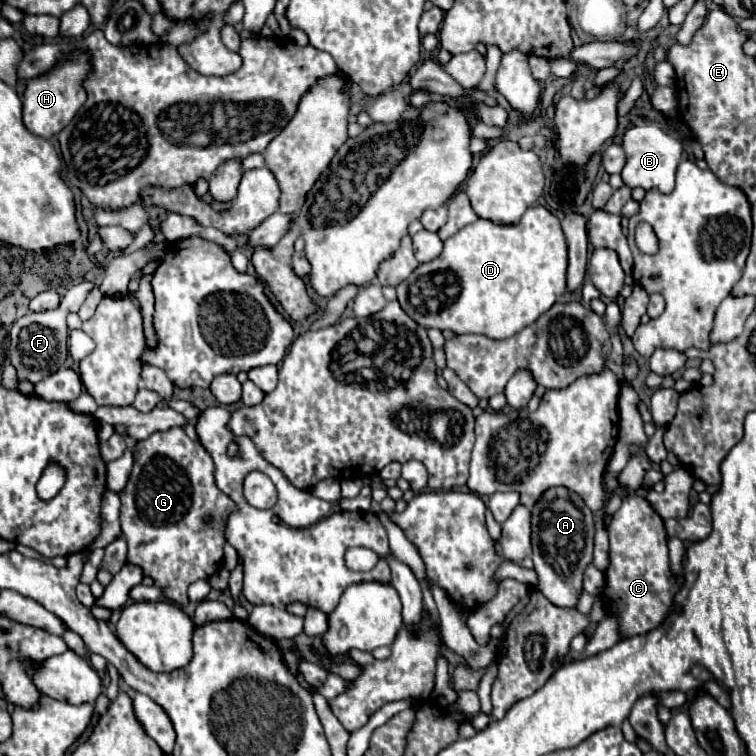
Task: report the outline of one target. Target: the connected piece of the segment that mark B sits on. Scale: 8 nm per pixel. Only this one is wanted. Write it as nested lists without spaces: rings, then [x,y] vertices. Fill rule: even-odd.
[[[656,125],[632,127],[624,133],[622,147],[626,151],[626,167],[622,169],[622,179],[628,187],[642,187],[646,191],[658,189],[660,193],[668,195],[674,191],[676,181],[676,167],[682,157],[682,143],[676,135],[662,131]]]

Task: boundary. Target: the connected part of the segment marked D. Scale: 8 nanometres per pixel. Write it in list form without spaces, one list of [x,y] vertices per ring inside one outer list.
[[[532,205],[526,209],[526,213],[522,215],[522,219],[516,223],[516,225],[498,225],[490,219],[478,219],[466,227],[462,227],[456,235],[452,235],[450,239],[444,241],[444,249],[442,253],[428,261],[428,263],[422,263],[416,271],[412,271],[412,275],[408,277],[408,291],[406,291],[406,281],[402,281],[396,291],[398,291],[398,303],[402,305],[402,309],[406,311],[408,317],[412,317],[418,325],[422,327],[436,327],[436,329],[450,329],[454,333],[478,333],[478,335],[486,335],[490,339],[508,339],[516,333],[520,333],[524,327],[532,325],[544,311],[548,311],[566,291],[566,269],[568,269],[568,243],[566,243],[566,237],[564,237],[564,231],[560,227],[560,221],[556,215],[552,215],[546,207],[542,205]]]

